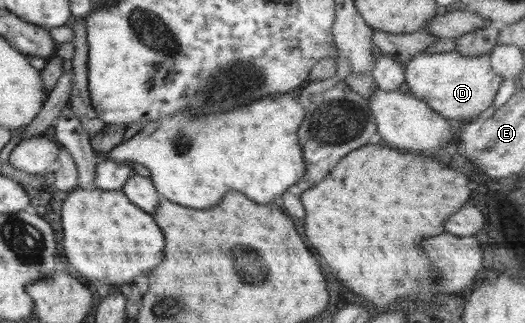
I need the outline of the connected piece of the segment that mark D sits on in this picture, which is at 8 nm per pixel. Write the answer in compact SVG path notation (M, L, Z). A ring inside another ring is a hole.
M455 51L449 53L419 53L404 63L407 91L417 99L427 103L433 111L452 122L469 119L485 111L491 103L502 82L491 67L488 55L461 56Z

